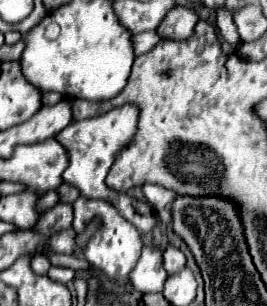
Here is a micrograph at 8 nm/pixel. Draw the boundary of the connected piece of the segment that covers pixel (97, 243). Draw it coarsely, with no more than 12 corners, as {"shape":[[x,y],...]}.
{"shape":[[94,198],[74,202],[74,230],[102,228],[84,258],[116,286],[130,282],[142,238],[120,212]]}

